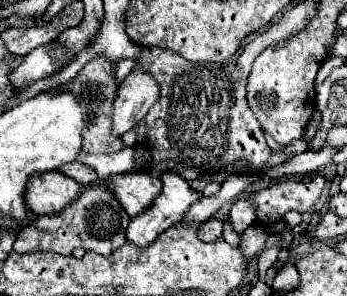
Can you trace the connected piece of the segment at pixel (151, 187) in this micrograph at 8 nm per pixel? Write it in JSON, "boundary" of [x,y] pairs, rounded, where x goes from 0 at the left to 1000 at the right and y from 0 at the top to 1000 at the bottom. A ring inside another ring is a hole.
{"boundary":[[[363,584],[305,605],[282,598],[277,618],[305,625],[305,639],[323,645],[329,672],[375,733],[392,733],[398,720],[427,706],[450,659],[467,645],[467,611],[427,584]]]}

